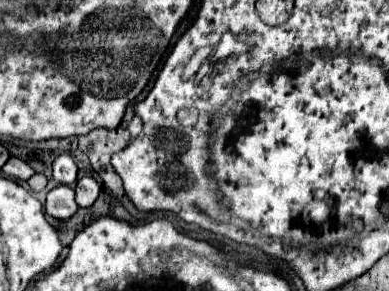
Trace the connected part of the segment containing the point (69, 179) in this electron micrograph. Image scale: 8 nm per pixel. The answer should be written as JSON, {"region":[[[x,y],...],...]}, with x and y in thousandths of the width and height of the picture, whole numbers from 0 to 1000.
{"region":[[[170,526],[170,533],[144,540],[144,553],[134,567],[134,601],[154,636],[190,636],[195,629],[195,595],[201,595],[201,574],[195,574],[185,533]]]}

